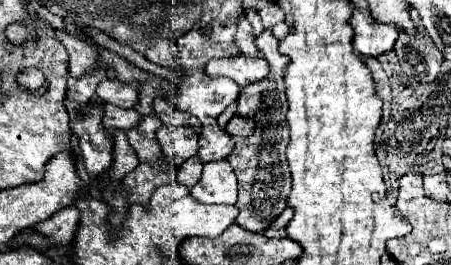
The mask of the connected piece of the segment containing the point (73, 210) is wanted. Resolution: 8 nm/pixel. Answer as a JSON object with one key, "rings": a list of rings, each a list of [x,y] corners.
{"rings":[[[69,205],[57,211],[55,215],[51,215],[49,219],[41,221],[35,229],[51,237],[55,245],[69,245],[79,227],[79,215],[81,215],[79,209],[75,205]]]}

